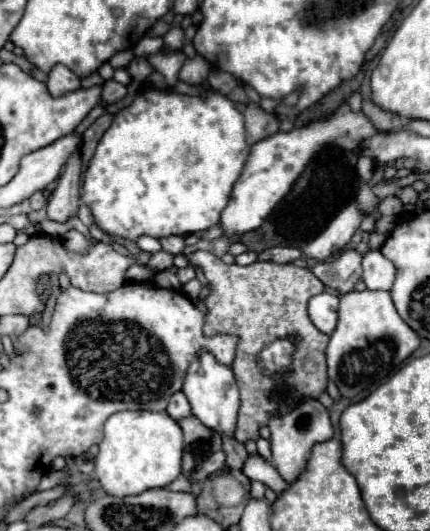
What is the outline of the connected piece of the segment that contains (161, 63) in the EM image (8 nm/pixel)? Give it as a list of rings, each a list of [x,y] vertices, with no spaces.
[[[173,51],[173,53],[155,53],[151,57],[147,57],[147,61],[165,77],[167,85],[173,87],[177,83],[177,75],[179,75],[179,69],[185,61],[185,55],[183,51]]]

